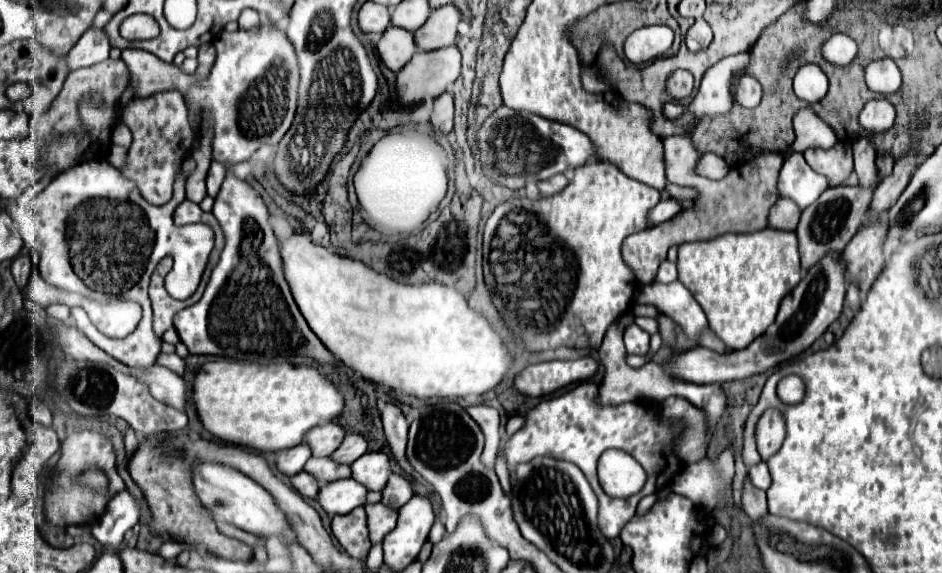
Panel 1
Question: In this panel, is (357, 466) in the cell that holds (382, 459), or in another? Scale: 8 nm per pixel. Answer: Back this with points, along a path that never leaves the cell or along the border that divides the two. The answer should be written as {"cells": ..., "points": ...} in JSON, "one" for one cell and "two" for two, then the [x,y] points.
{"cells":"one","points":[[369,461]]}

